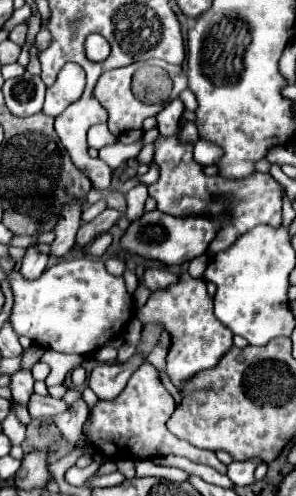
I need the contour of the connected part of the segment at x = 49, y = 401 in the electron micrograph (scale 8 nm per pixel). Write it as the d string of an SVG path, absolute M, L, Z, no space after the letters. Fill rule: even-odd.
M32 394L30 402L28 402L28 412L32 418L42 418L42 416L54 416L58 412L68 410L68 404L64 404L62 400L56 400L52 396L40 396L40 394Z

